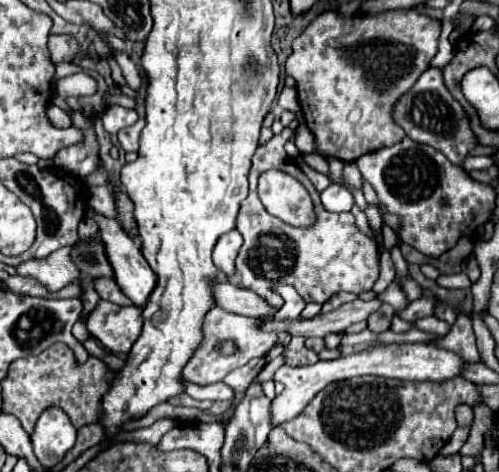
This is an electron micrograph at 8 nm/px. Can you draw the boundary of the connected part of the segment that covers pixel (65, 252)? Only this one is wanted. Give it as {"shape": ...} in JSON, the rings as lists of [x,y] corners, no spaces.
{"shape":[[[65,246],[43,260],[29,260],[17,266],[19,276],[33,276],[51,292],[59,292],[63,286],[79,278],[79,268],[71,258],[71,246]]]}

